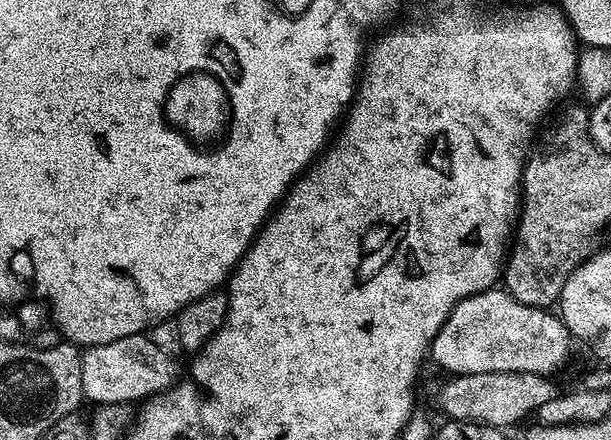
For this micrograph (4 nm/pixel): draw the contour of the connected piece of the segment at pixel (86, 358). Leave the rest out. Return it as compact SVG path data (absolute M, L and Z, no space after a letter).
M145 333L127 335L127 339L115 339L115 343L88 346L81 355L83 371L83 397L93 405L127 405L141 403L150 395L161 393L174 384L177 369L162 346L152 342Z

